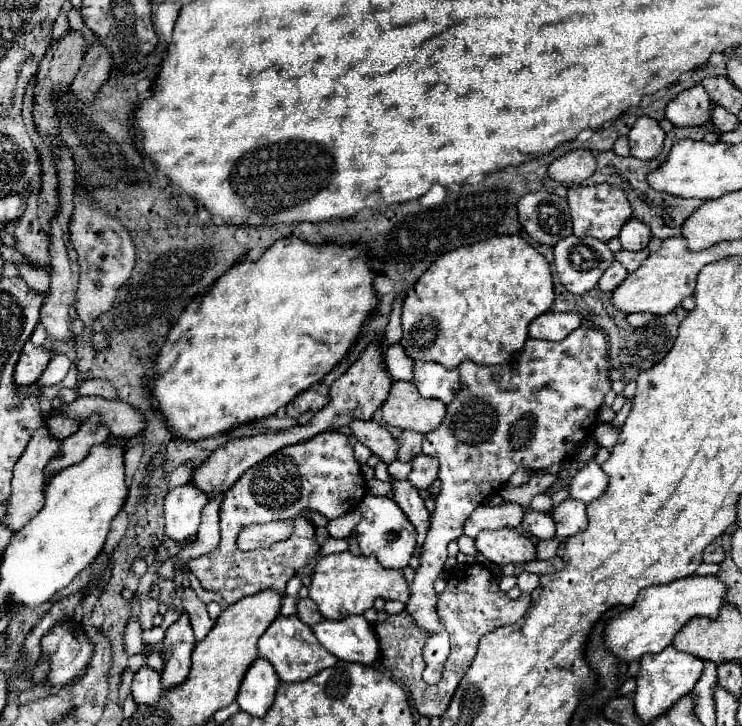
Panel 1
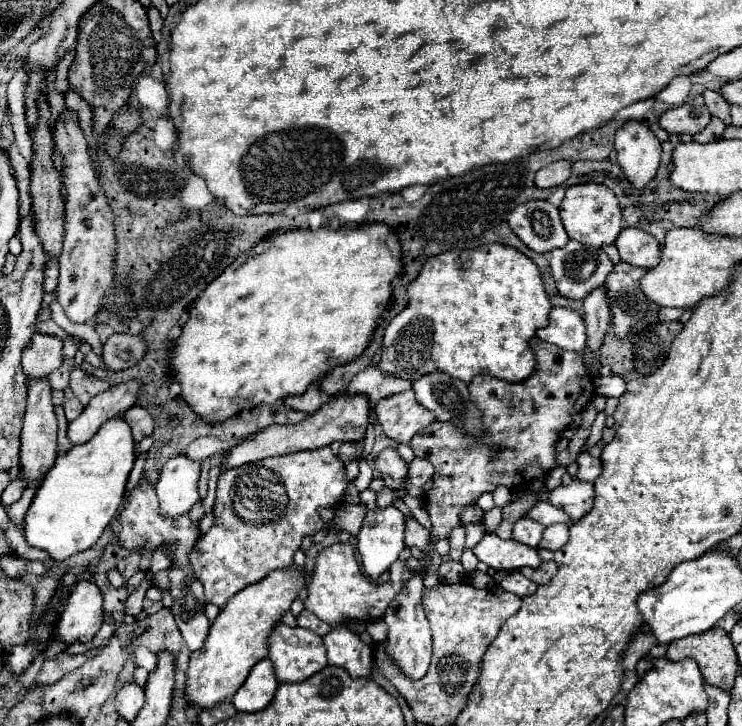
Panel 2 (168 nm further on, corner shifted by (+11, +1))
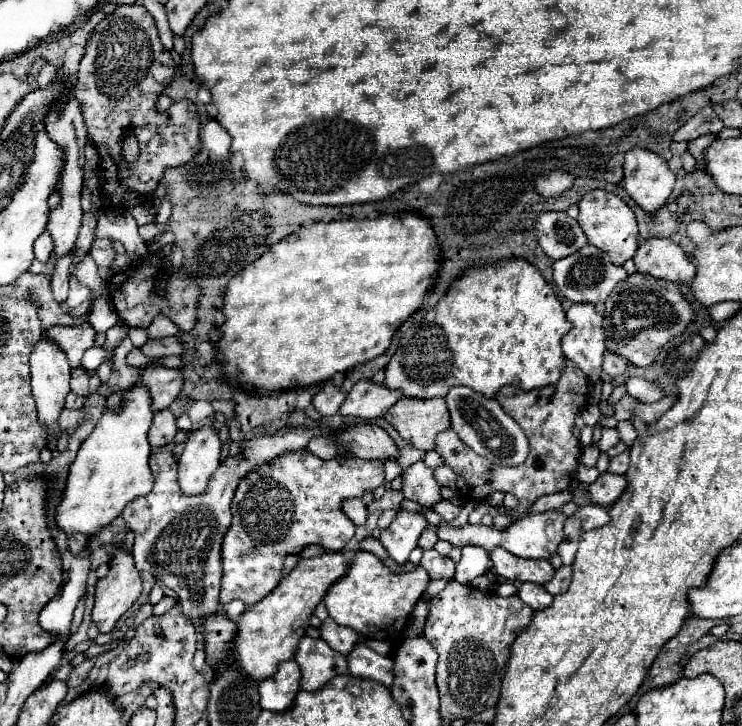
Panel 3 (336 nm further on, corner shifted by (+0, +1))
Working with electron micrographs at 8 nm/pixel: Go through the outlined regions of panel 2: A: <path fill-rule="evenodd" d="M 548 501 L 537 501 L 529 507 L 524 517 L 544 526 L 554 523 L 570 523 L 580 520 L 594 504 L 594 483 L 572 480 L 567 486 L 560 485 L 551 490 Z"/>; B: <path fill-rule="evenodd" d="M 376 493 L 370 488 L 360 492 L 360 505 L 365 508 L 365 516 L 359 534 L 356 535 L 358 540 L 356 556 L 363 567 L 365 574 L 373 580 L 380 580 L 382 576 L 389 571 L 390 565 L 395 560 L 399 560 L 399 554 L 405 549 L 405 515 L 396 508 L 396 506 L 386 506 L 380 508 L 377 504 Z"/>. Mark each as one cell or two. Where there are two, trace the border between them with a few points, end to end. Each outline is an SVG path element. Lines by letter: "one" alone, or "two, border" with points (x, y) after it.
A: two, border (547, 502), (558, 506), (567, 515), (570, 522)
B: one

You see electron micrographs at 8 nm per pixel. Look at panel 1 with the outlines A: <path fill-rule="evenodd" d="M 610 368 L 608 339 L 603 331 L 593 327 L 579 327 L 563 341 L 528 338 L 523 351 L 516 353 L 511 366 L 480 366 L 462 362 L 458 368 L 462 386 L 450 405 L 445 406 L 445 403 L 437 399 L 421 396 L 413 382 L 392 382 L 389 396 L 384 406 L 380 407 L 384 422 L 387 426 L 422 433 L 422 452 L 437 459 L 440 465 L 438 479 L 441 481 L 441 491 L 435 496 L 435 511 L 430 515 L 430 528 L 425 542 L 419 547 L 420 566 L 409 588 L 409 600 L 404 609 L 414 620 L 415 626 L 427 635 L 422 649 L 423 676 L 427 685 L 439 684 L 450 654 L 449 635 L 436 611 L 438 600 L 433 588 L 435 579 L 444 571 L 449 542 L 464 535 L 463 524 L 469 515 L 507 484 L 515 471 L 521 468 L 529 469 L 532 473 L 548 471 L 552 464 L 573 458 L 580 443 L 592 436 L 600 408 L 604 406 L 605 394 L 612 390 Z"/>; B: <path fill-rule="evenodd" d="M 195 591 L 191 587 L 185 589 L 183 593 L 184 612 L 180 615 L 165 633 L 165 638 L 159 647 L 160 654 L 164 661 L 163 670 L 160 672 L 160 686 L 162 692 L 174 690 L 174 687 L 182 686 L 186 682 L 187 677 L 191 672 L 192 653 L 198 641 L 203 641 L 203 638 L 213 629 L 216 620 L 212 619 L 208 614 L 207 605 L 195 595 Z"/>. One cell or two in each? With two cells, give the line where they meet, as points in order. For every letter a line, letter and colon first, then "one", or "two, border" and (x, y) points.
A: two, border (446, 406), (442, 421), (435, 429), (422, 434)
B: two, border (183, 612), (187, 616), (187, 621), (197, 642)

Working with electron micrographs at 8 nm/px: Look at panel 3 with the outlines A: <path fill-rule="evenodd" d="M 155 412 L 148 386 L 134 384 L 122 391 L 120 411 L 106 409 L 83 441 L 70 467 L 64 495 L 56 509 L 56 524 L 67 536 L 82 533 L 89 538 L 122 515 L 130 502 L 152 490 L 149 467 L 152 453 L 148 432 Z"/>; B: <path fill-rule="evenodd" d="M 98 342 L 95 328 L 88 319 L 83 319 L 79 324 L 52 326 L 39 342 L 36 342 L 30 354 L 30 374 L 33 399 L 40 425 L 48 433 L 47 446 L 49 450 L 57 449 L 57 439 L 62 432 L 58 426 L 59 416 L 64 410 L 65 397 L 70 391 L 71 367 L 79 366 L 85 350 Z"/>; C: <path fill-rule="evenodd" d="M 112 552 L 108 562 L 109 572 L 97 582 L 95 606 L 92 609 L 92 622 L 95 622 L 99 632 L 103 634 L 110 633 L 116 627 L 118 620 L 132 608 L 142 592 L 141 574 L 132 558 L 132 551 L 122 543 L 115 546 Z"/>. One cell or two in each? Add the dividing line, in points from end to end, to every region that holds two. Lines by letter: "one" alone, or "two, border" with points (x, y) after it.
A: one
B: two, border (45, 334), (62, 350), (70, 367)
C: one

